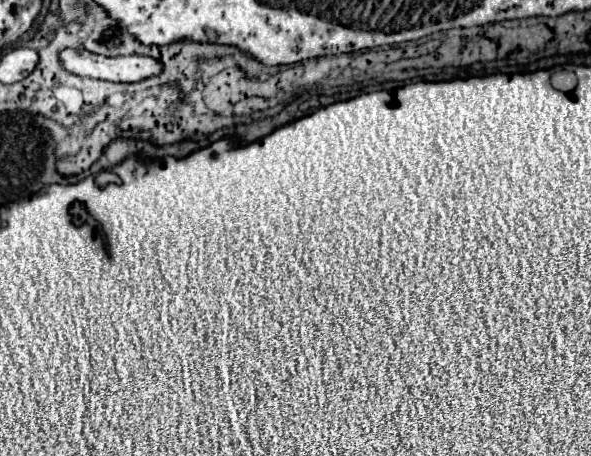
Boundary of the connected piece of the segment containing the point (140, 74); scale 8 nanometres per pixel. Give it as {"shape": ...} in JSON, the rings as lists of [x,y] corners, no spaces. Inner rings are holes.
{"shape":[[[67,48],[61,52],[63,66],[79,76],[101,78],[109,82],[139,82],[161,74],[163,64],[151,56],[97,56],[87,50]]]}

